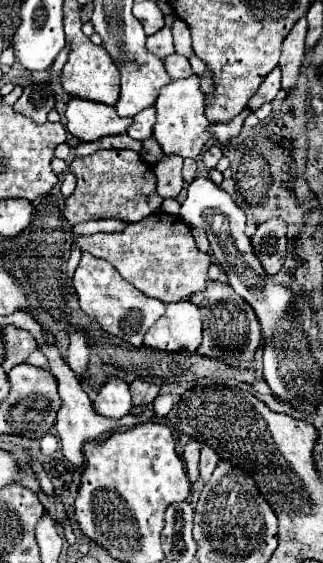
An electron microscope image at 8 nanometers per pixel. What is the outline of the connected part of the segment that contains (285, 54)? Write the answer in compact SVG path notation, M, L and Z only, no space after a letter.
M306 18L298 20L294 28L288 32L286 40L282 42L282 54L280 54L280 68L282 68L282 88L290 92L296 86L300 66L304 60L304 38L306 38Z

